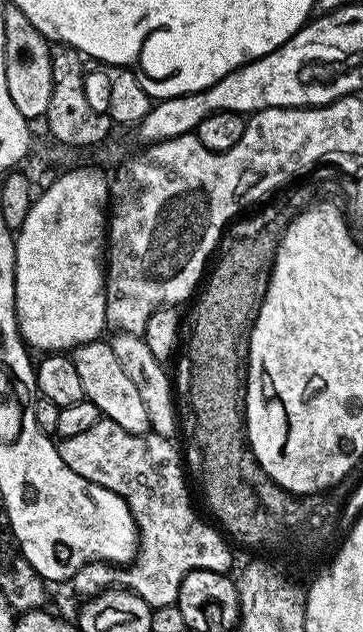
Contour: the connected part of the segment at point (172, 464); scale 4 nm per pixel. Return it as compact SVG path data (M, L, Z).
M103 417L92 424L88 432L61 439L57 448L60 460L64 460L76 476L84 476L84 480L100 484L124 499L134 523L138 525L138 552L133 562L125 568L91 562L74 573L72 587L76 593L82 594L83 599L118 587L139 594L151 608L172 606L177 603L180 584L188 572L207 570L224 575L231 573L230 569L234 566L231 543L217 525L203 517L196 502L194 507L190 490L186 487L188 475L184 459L171 439L161 438L153 432L124 432L120 424Z

